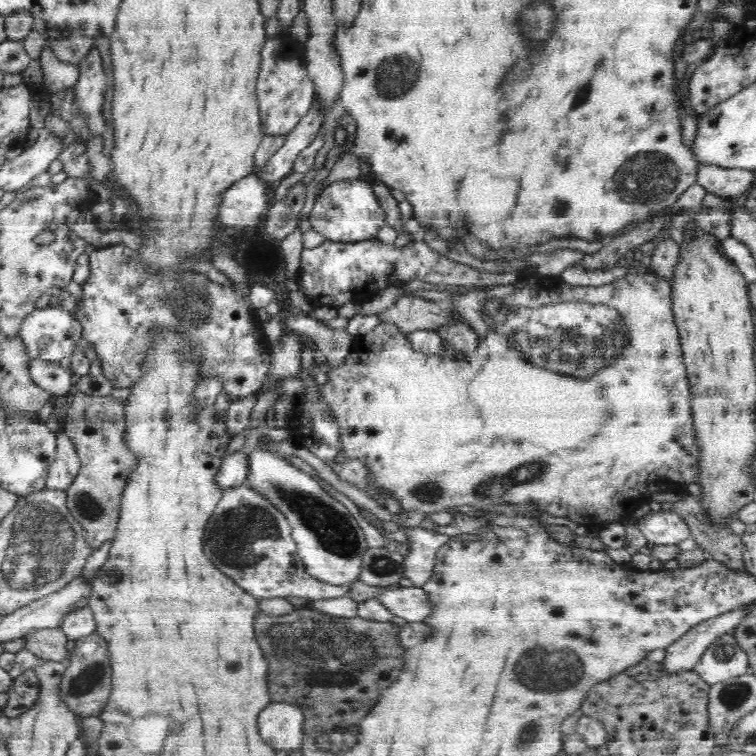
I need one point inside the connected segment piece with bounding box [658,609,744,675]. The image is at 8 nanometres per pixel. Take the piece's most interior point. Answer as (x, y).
(682, 656)

